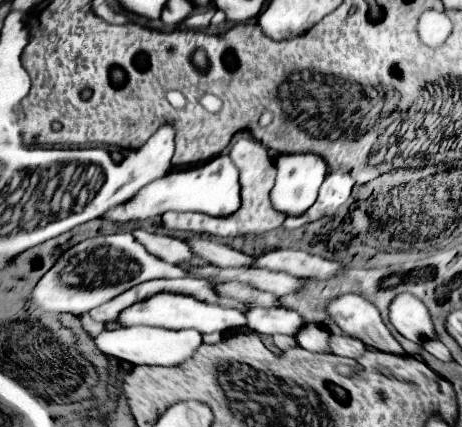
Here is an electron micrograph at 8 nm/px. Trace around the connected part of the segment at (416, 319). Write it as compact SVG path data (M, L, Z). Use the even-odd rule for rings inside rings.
M401 294L393 300L389 318L399 334L403 334L405 338L409 338L417 344L437 338L437 332L431 322L427 306L411 294Z

